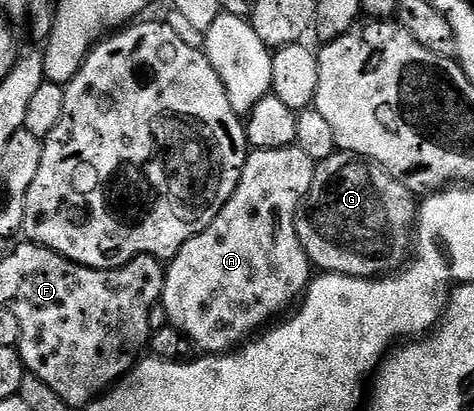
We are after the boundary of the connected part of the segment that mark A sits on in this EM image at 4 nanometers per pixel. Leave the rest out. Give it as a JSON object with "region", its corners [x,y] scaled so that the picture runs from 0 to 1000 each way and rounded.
{"region":[[[629,355],[586,360],[584,365],[532,367],[508,414],[508,433],[500,443],[500,462],[492,462],[483,491],[475,491],[475,501],[458,521],[458,530],[449,530],[449,540],[441,540],[441,550],[432,560],[424,560],[414,574],[399,579],[399,589],[390,589],[390,599],[382,599],[378,616],[350,645],[352,674],[344,689],[344,727],[340,737],[348,749],[348,762],[354,766],[359,796],[388,808],[409,832],[414,849],[426,852],[437,861],[468,861],[506,844],[515,832],[532,825],[557,793],[570,791],[574,786],[572,769],[582,766],[580,771],[586,771],[591,764],[603,762],[648,708],[648,696],[660,679],[660,645],[627,579],[622,509],[641,477],[648,474],[652,453],[660,453],[660,423],[665,421],[667,397],[667,389],[652,384],[652,375],[643,375],[643,365],[635,365]]]}

